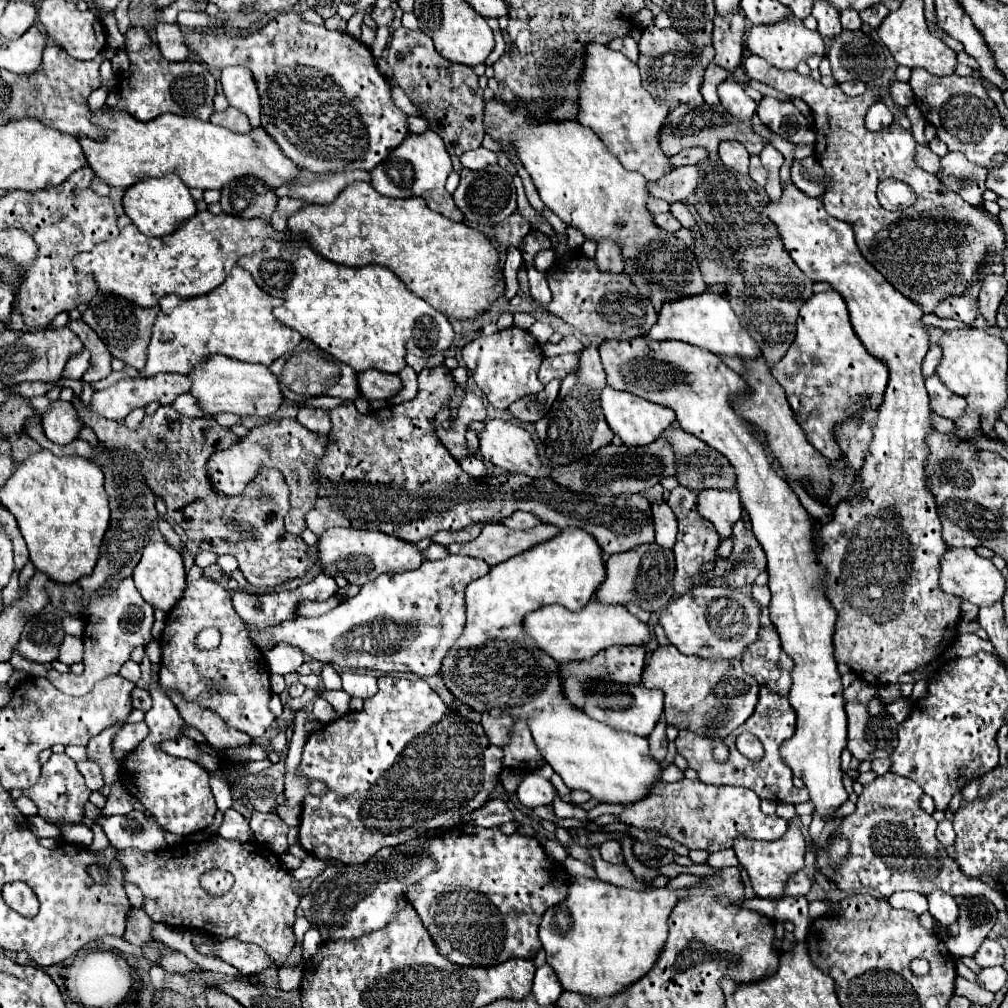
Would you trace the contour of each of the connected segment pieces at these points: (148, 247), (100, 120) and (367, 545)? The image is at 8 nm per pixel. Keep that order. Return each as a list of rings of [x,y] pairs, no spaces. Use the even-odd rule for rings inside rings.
[[[199,211],[183,227],[179,227],[175,233],[165,235],[165,237],[147,237],[135,225],[127,225],[125,229],[121,229],[121,233],[115,239],[103,241],[87,253],[79,253],[73,259],[73,265],[79,273],[91,273],[99,291],[119,295],[139,307],[153,307],[159,303],[159,299],[163,295],[175,293],[183,299],[191,299],[191,297],[205,295],[211,289],[219,287],[225,281],[225,277],[229,275],[229,271],[235,267],[237,259],[241,255],[251,255],[255,251],[261,251],[263,241],[267,237],[281,239],[281,237],[301,237],[301,235],[293,235],[289,231],[275,233],[273,227],[269,223],[263,223],[261,219],[239,219],[239,217],[231,217],[225,213],[213,215],[209,211]]]
[[[111,109],[93,113],[91,121],[107,131],[107,139],[97,143],[81,137],[79,141],[89,167],[111,187],[127,189],[147,177],[177,173],[187,187],[197,187],[203,191],[223,189],[239,177],[255,177],[269,189],[277,189],[293,183],[301,175],[301,169],[291,163],[283,151],[279,151],[279,145],[271,139],[271,135],[267,135],[267,131],[263,131],[263,127],[241,135],[195,117],[165,113],[163,117],[143,123],[129,113],[113,113]]]
[[[331,527],[319,537],[317,555],[325,575],[335,577],[339,573],[347,573],[347,581],[359,585],[365,585],[367,581],[375,579],[381,573],[395,575],[395,573],[419,569],[419,565],[423,563],[423,555],[421,551],[415,549],[413,543],[405,543],[381,531],[357,531],[357,529],[341,529],[341,527]]]

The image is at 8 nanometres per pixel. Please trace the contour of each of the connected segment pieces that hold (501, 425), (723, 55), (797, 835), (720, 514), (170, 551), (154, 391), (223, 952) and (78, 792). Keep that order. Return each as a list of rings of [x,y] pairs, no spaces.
[[[489,419],[479,433],[479,449],[485,461],[509,473],[525,473],[529,477],[549,475],[549,469],[539,463],[533,437],[515,423]]]
[[[735,11],[727,17],[715,17],[713,27],[713,47],[715,47],[715,65],[733,73],[743,57],[743,31],[745,31],[745,15],[743,11]]]
[[[789,827],[783,839],[777,839],[777,841],[751,841],[745,837],[735,839],[735,853],[737,853],[739,865],[749,873],[749,881],[755,895],[765,899],[785,897],[785,885],[789,877],[803,869],[805,849],[807,849],[805,837],[797,827]]]
[[[703,489],[699,491],[699,513],[709,519],[719,535],[727,539],[733,525],[743,515],[737,489]]]
[[[151,541],[143,549],[141,561],[137,563],[137,567],[133,571],[133,581],[149,605],[153,605],[155,609],[161,609],[161,611],[171,611],[177,605],[177,601],[185,589],[185,569],[183,569],[181,553],[177,549],[173,549],[171,545],[167,545],[165,541]]]
[[[161,373],[155,377],[137,377],[137,379],[121,379],[115,385],[103,389],[103,391],[95,391],[91,397],[91,403],[85,405],[87,411],[95,413],[97,417],[105,417],[111,421],[123,421],[135,407],[145,407],[151,401],[159,401],[161,405],[171,405],[175,401],[177,395],[187,393],[189,391],[189,379],[185,375],[177,375],[177,373]]]
[[[209,939],[209,943],[215,945],[219,959],[233,965],[245,977],[259,975],[261,971],[271,967],[271,959],[267,959],[267,953],[253,943],[243,943],[239,939]]]
[[[53,753],[51,759],[41,767],[41,775],[37,783],[23,791],[39,809],[39,817],[53,825],[63,823],[81,823],[83,821],[83,807],[91,797],[91,789],[83,783],[83,775],[77,771],[77,763],[67,753]]]

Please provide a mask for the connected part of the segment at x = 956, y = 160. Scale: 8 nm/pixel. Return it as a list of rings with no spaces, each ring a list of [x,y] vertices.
[[[949,151],[943,159],[941,181],[955,193],[959,193],[967,203],[981,205],[985,193],[985,169],[971,163],[961,151]]]

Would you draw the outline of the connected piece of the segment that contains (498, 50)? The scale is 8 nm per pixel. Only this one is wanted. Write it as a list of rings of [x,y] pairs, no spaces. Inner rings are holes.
[[[501,30],[493,31],[494,39],[495,39],[495,47],[493,52],[486,59],[485,64],[489,66],[493,66],[493,64],[504,54],[505,51],[505,42],[502,36]]]

